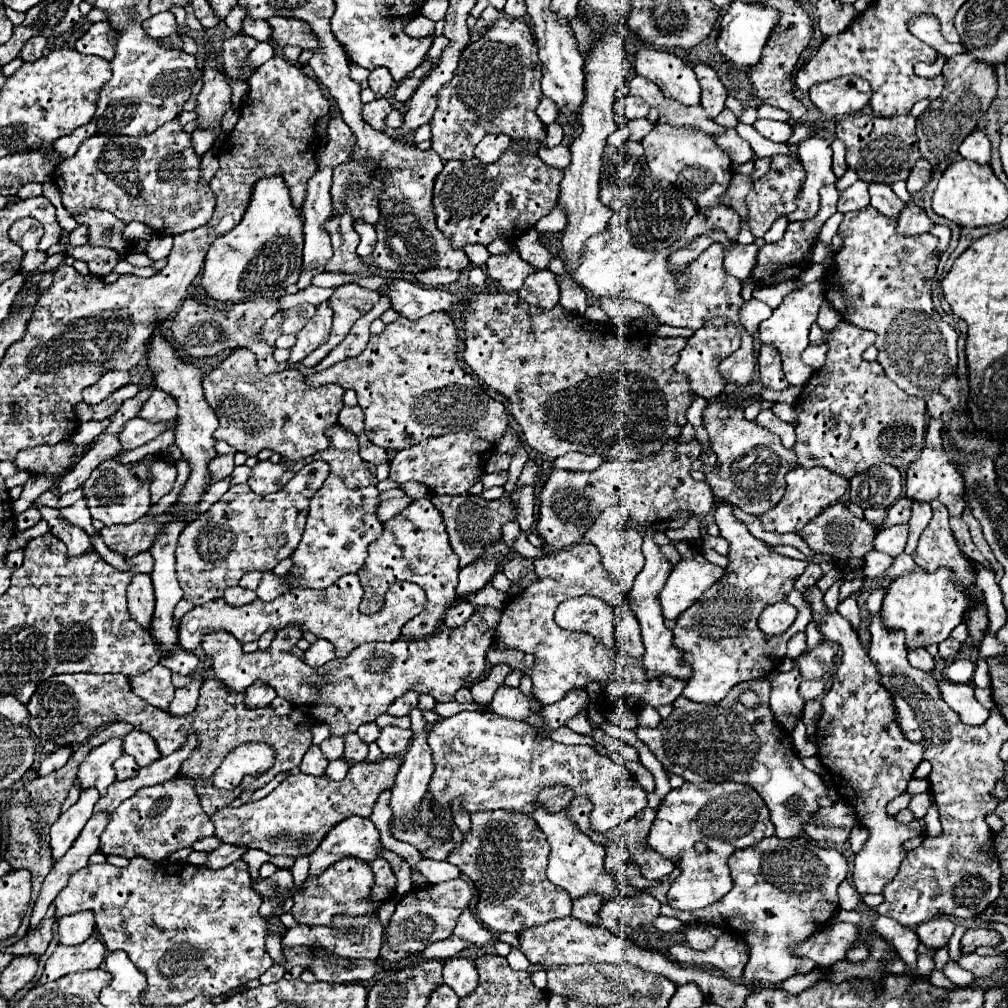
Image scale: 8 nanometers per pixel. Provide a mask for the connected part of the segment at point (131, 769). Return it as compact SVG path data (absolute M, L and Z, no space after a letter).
M122 754L116 762L114 762L114 768L116 768L116 780L128 780L128 778L134 778L140 770L140 766L136 764L136 760L132 756L126 756Z

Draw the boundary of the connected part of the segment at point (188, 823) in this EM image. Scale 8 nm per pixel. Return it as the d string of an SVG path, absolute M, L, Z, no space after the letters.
M178 774L174 780L166 780L166 784L142 788L136 792L136 796L124 800L114 810L110 824L100 836L100 852L106 856L120 854L126 858L144 856L148 860L160 862L172 856L176 850L208 836L214 836L214 824L202 812L194 778Z

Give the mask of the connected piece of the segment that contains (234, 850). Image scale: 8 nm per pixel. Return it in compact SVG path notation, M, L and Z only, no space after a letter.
M222 844L220 848L216 848L214 852L210 852L210 858L204 866L212 868L212 870L218 870L218 868L226 868L230 866L232 862L236 862L238 858L242 858L246 852L246 848L242 846L236 846L236 844Z

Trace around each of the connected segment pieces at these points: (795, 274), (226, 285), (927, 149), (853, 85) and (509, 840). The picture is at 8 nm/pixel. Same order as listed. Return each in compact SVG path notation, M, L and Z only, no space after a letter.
M824 186L820 190L820 196L822 196L822 202L820 202L820 210L814 218L806 220L806 222L790 222L782 240L776 242L776 244L764 244L760 250L758 250L758 256L756 256L756 266L752 268L752 282L756 286L774 286L774 284L780 284L780 282L786 282L786 280L796 280L802 276L804 270L808 270L808 264L812 264L810 260L810 252L812 252L812 246L814 246L814 240L818 238L820 234L820 228L822 224L836 212L836 202L838 202L838 190L836 186Z
M274 174L270 178L258 180L252 188L252 196L242 216L242 222L212 242L206 254L206 260L204 260L202 288L206 290L210 298L222 300L222 302L242 302L242 300L256 298L256 296L280 298L282 294L286 294L286 286L294 284L300 276L302 244L304 244L302 228L304 228L302 212L292 204L290 192L286 188L282 174Z
M958 54L948 58L942 76L946 80L942 94L924 110L916 124L920 154L922 158L930 160L932 166L940 166L958 158L958 146L976 128L978 120L986 114L998 90L994 70L984 62L974 60L970 54Z
M840 76L830 82L814 84L810 100L824 112L824 118L840 120L846 114L862 110L870 100L870 84L860 76Z
M478 812L472 814L472 832L464 836L464 842L448 856L448 862L458 866L462 874L466 874L474 886L478 888L480 900L476 906L480 922L492 930L492 932L514 932L520 934L526 928L542 926L556 918L566 918L572 912L572 900L566 892L558 890L548 878L546 878L546 864L548 864L548 852L550 844L546 836L542 836L542 830L534 824L530 816L522 814L510 814L510 812Z

